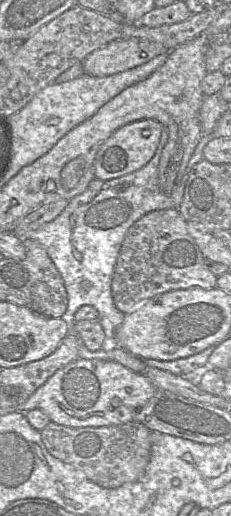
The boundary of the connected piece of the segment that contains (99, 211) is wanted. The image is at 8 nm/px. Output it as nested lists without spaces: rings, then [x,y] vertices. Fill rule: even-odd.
[[[163,126],[157,150],[151,160],[144,167],[119,178],[110,180],[93,179],[87,186],[86,190],[82,194],[71,199],[62,213],[54,220],[41,225],[36,230],[28,232],[23,237],[19,237],[21,239],[32,239],[43,245],[50,259],[59,271],[67,292],[67,309],[61,318],[67,324],[68,334],[75,334],[74,315],[76,311],[83,305],[90,305],[98,311],[97,319],[104,330],[105,337],[113,338],[115,336],[116,328],[123,322],[125,314],[119,311],[114,304],[111,292],[111,282],[117,257],[125,235],[128,229],[137,220],[149,212],[165,209],[179,209],[190,171],[196,163],[200,162],[204,158],[203,149],[214,137],[213,133],[203,134],[201,136],[198,145],[187,163],[180,183],[169,195],[166,195],[160,190],[158,180],[158,165],[162,150],[168,140],[168,130]],[[83,281],[90,282],[88,290],[85,290],[82,287],[81,284]]]

